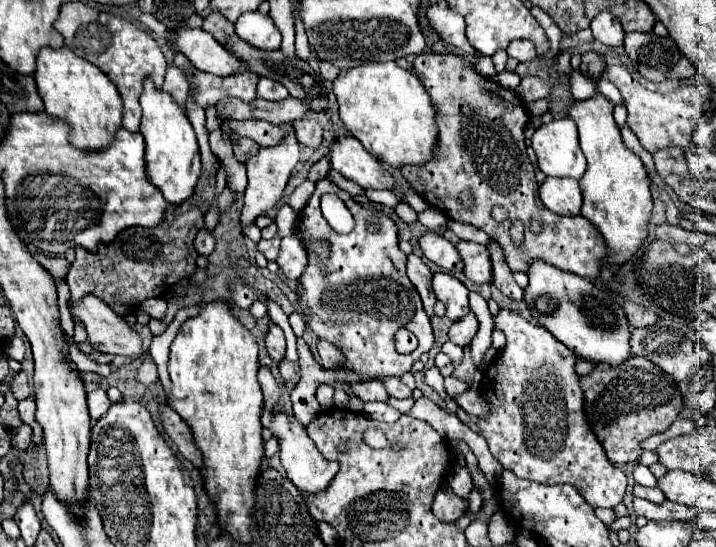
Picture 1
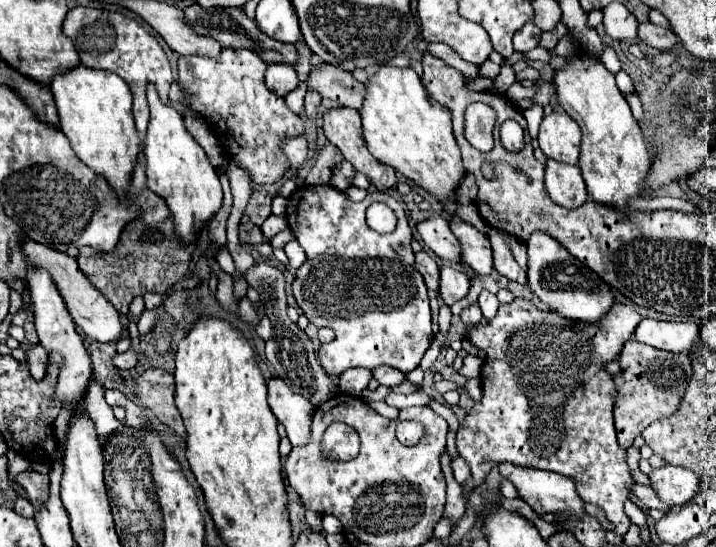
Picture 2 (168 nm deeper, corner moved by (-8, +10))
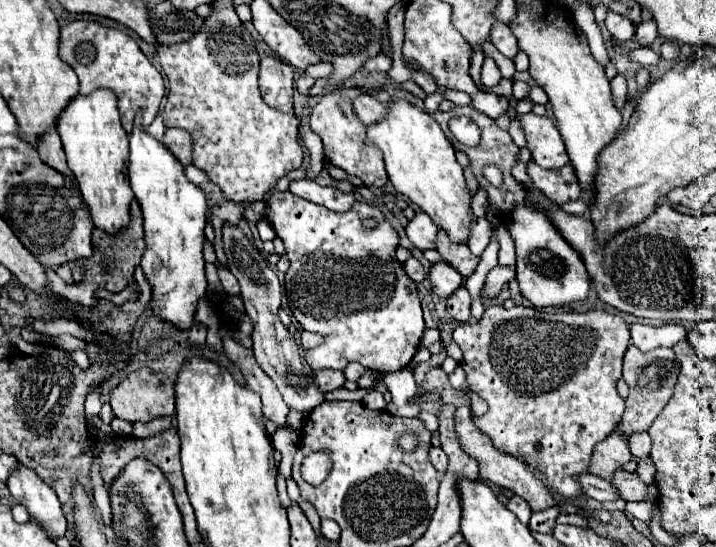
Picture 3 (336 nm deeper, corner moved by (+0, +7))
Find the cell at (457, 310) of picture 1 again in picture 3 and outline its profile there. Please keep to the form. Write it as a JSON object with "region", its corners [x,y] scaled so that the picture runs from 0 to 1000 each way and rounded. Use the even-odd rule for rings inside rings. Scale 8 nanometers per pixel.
{"region":[[[615,479],[615,483],[606,483],[601,490],[601,501],[598,501],[598,512],[603,519],[603,534],[615,545],[623,545],[623,541],[631,541],[642,523],[645,523],[645,505],[623,479]]]}

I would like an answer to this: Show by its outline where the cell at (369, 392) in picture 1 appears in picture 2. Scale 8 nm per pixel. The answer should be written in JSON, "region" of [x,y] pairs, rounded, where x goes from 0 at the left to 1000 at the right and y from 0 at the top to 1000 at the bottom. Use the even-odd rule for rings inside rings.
{"region":[[[486,675],[486,678],[480,678],[480,686],[475,686],[472,707],[475,707],[475,715],[480,715],[486,722],[503,726],[506,711],[514,704],[517,693],[520,693],[520,686],[511,675]]]}

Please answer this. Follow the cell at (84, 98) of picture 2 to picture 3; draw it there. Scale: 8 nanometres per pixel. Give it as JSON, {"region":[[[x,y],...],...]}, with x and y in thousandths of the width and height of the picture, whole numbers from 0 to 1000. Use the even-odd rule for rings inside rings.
{"region":[[[142,161],[123,176],[103,176],[81,212],[81,245],[134,417],[165,424],[179,410],[187,351],[179,333],[179,245],[168,227],[162,172]]]}

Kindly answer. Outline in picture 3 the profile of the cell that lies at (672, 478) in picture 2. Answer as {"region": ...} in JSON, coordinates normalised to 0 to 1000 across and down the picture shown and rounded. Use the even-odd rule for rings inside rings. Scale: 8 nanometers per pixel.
{"region":[[[863,859],[855,874],[855,885],[863,892],[866,910],[872,914],[899,914],[905,903],[905,885],[891,874],[891,867],[880,867],[872,859]]]}

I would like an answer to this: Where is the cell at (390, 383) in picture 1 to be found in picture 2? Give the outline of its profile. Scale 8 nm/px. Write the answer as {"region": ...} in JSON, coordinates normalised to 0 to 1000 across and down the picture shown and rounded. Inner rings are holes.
{"region":[[[539,667],[522,671],[522,675],[520,675],[520,689],[522,689],[531,704],[539,704],[539,707],[550,707],[550,704],[559,704],[559,700],[564,697],[564,682],[559,682],[556,675],[539,671]]]}

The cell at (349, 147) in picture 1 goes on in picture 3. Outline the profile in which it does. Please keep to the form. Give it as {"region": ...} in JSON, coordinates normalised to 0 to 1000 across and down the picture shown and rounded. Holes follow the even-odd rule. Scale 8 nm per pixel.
{"region":[[[483,161],[483,165],[466,165],[466,168],[450,176],[447,186],[436,197],[433,234],[450,252],[455,289],[466,303],[472,303],[472,307],[483,311],[486,318],[503,325],[514,344],[534,344],[542,329],[539,307],[536,307],[531,274],[508,263],[511,230],[497,216],[497,208],[492,201],[492,183],[497,179],[497,172],[500,172],[500,161],[492,161],[492,165]]]}

